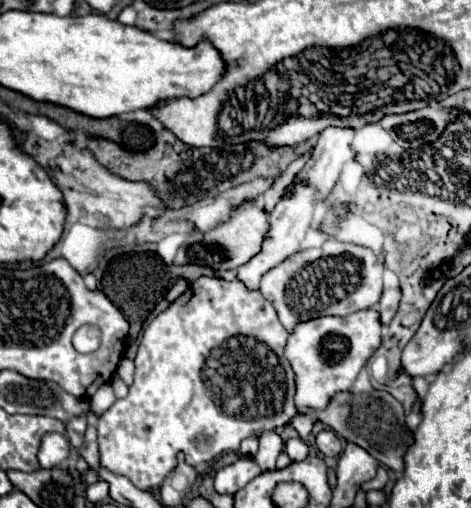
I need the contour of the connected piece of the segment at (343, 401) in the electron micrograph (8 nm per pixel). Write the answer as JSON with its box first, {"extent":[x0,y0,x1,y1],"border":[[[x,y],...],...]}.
{"extent":[275,390,414,472],"border":[[[372,390],[370,394],[360,394],[354,396],[350,392],[340,392],[332,398],[332,402],[328,404],[326,410],[306,410],[304,414],[298,414],[290,424],[275,429],[277,434],[283,432],[286,427],[292,427],[302,440],[306,440],[306,436],[312,430],[314,420],[322,420],[324,424],[328,424],[338,436],[346,438],[348,442],[354,442],[358,446],[362,446],[364,450],[368,450],[380,464],[392,468],[394,472],[402,472],[404,470],[404,452],[412,446],[414,434],[408,430],[406,432],[406,422],[404,422],[404,410],[402,404],[390,396],[386,390]]]}

